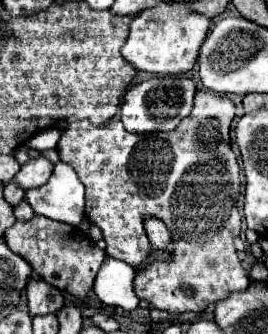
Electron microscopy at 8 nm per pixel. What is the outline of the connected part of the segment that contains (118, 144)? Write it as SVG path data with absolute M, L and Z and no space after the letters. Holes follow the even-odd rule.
M198 91L194 107L186 119L170 133L132 135L120 121L106 125L90 125L90 121L70 123L58 141L58 155L70 163L86 187L86 219L102 229L106 241L106 253L114 259L122 259L134 269L140 267L152 253L150 241L144 231L144 217L158 217L166 223L174 251L168 261L156 261L146 271L136 273L138 299L146 299L150 305L170 313L204 311L210 303L226 299L234 291L242 291L250 285L246 271L236 255L234 239L240 235L240 213L236 201L240 197L240 167L230 147L230 123L234 119L234 103L214 91ZM198 135L218 135L216 141L202 141Z

